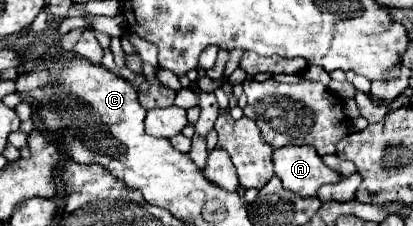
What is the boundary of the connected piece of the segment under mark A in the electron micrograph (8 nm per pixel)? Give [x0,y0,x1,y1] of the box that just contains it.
[272,147,342,197]

